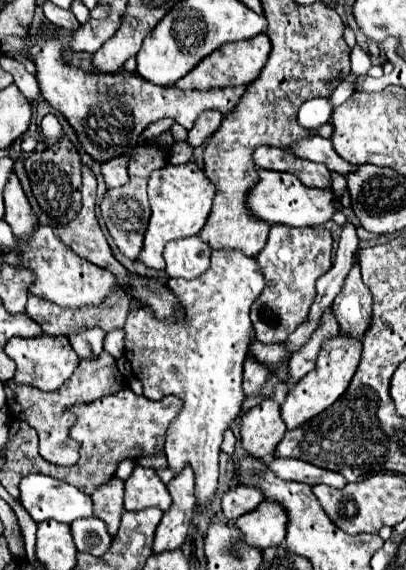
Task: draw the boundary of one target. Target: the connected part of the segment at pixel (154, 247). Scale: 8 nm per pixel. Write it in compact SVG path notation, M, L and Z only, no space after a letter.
M184 163L184 165L166 165L150 175L148 181L148 197L152 205L152 217L148 223L144 249L140 253L140 261L152 269L164 269L164 245L174 239L192 237L198 235L204 227L212 199L214 199L216 187L210 183L206 173L196 163Z

